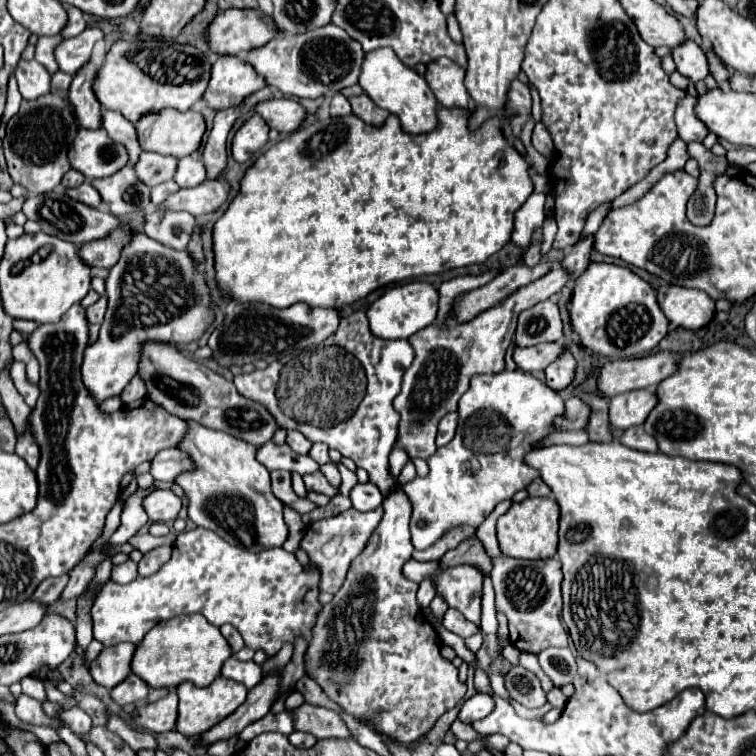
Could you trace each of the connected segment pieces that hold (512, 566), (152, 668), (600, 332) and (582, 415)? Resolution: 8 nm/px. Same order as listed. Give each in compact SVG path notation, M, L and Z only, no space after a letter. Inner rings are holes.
M509 556L493 558L493 588L497 610L505 612L509 620L511 644L521 652L539 654L545 648L565 648L569 634L561 624L561 562L557 558L547 560L517 560Z
M189 614L159 622L155 628L151 628L143 642L135 648L131 670L151 688L177 686L183 680L197 686L209 686L219 676L221 666L229 656L231 648L221 636L219 628L209 624L201 614Z
M589 264L589 268L575 280L569 314L581 344L607 358L647 354L667 334L669 324L657 306L655 290L629 268L617 264Z
M571 396L565 402L565 418L557 418L555 426L559 430L579 430L585 428L585 424L589 422L589 404L585 404L585 400L581 400L581 396Z

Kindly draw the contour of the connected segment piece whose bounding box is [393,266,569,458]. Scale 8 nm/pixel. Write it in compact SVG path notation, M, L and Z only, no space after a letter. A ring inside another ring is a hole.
M553 266L545 276L541 276L541 280L513 292L513 296L503 300L499 306L481 312L471 322L453 326L431 324L417 332L417 336L411 336L409 344L415 350L415 360L411 368L405 370L401 392L393 400L395 410L401 414L397 446L403 446L411 458L433 456L437 450L437 424L445 414L457 410L457 402L467 392L469 380L475 374L497 374L505 370L505 350L513 340L519 314L537 302L551 298L567 282L569 276L565 276L565 270L561 266Z

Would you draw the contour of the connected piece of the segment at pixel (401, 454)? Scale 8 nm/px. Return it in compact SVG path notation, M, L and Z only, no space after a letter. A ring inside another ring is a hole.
M393 448L391 456L389 456L389 466L391 466L391 474L393 476L399 476L403 466L409 462L409 458L405 456L405 450L403 448Z

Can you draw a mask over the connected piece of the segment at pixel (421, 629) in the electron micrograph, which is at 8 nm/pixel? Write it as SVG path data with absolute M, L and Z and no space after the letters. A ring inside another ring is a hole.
M401 486L383 500L383 510L385 514L381 524L375 528L361 556L351 562L345 584L335 594L333 602L325 604L319 612L317 624L313 628L313 640L307 648L309 652L305 656L305 666L309 668L309 676L313 676L313 680L323 688L323 692L345 712L355 716L369 716L377 732L393 736L397 742L411 744L417 738L425 736L435 724L435 720L447 710L451 710L465 696L467 684L459 680L457 668L439 654L441 640L415 600L419 584L403 576L403 564L411 560L415 548L409 536L411 504ZM355 612L367 612L367 622L359 638L355 638ZM337 646L351 646L351 656L343 658L341 664L337 664Z

